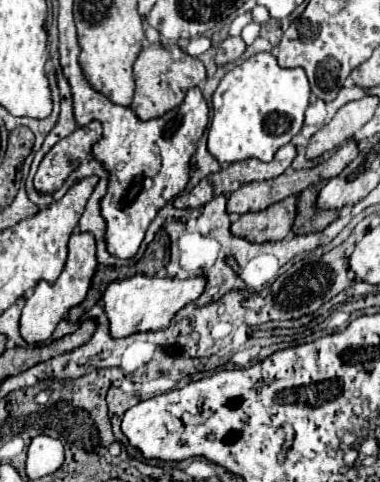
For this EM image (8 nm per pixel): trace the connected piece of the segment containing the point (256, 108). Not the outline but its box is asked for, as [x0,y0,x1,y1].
[208,53,310,165]

